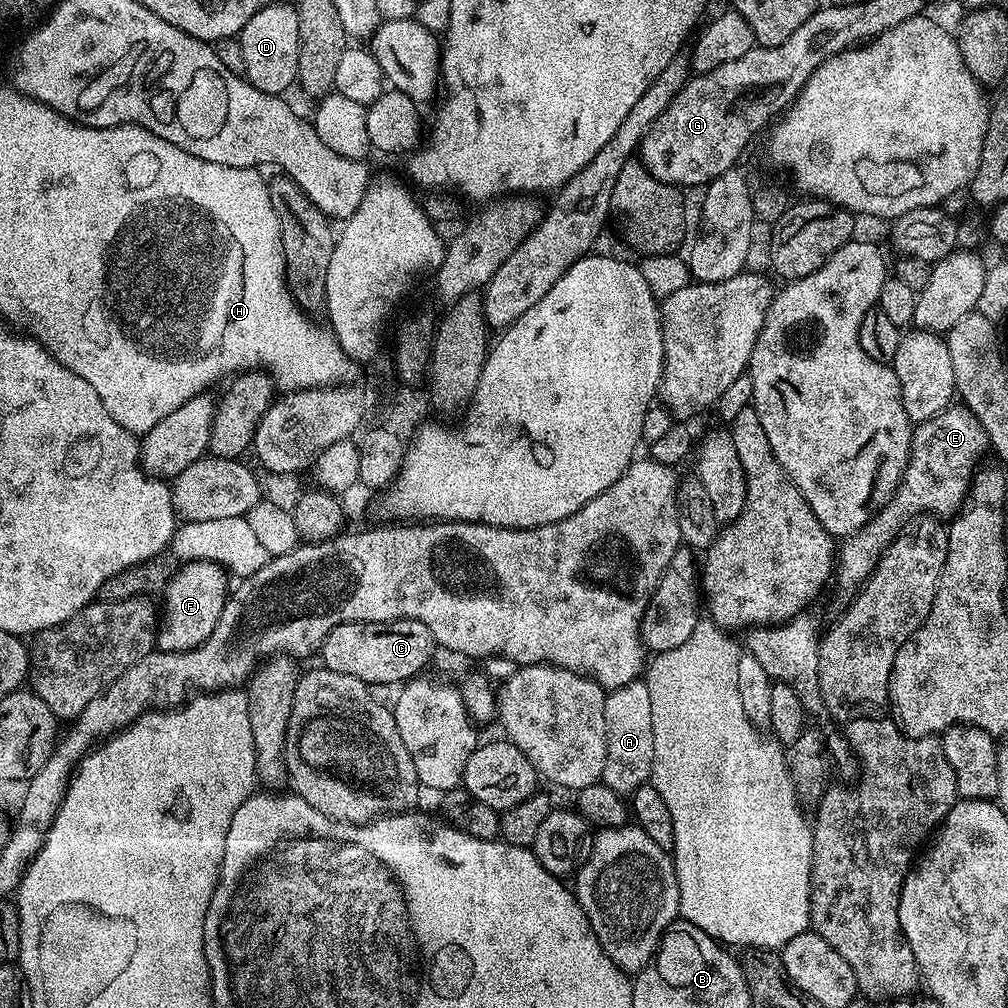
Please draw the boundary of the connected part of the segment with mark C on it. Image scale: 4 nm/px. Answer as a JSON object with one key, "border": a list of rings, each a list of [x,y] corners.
{"border":[[[387,620],[377,624],[339,624],[326,634],[318,649],[323,667],[350,674],[369,686],[396,684],[419,677],[432,656],[434,641],[430,630],[417,620]]]}

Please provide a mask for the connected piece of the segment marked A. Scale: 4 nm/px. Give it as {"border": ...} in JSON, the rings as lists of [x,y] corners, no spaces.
{"border":[[[643,679],[631,680],[629,684],[611,689],[604,698],[604,721],[606,722],[606,758],[602,782],[621,794],[631,794],[639,784],[649,783],[654,766],[654,718],[650,714],[650,690]]]}

